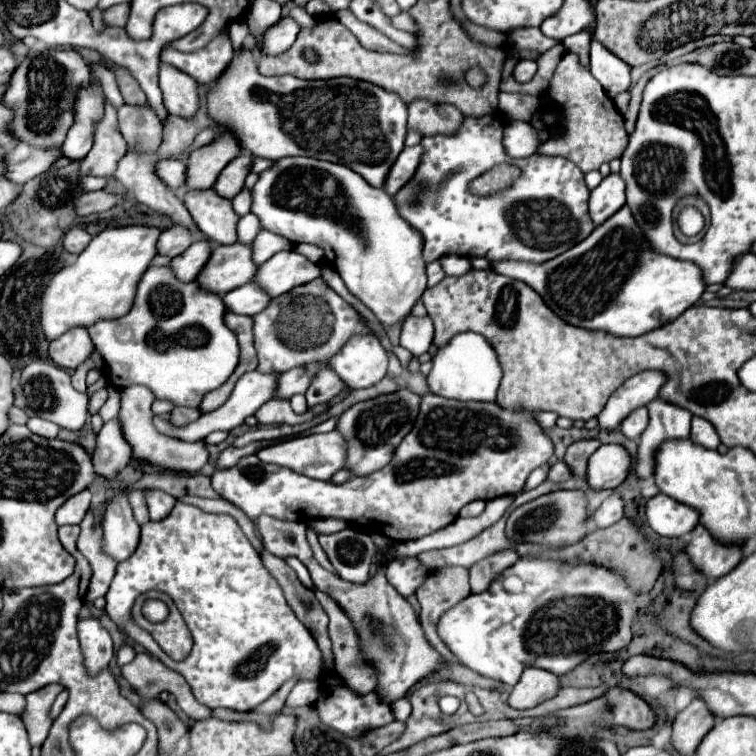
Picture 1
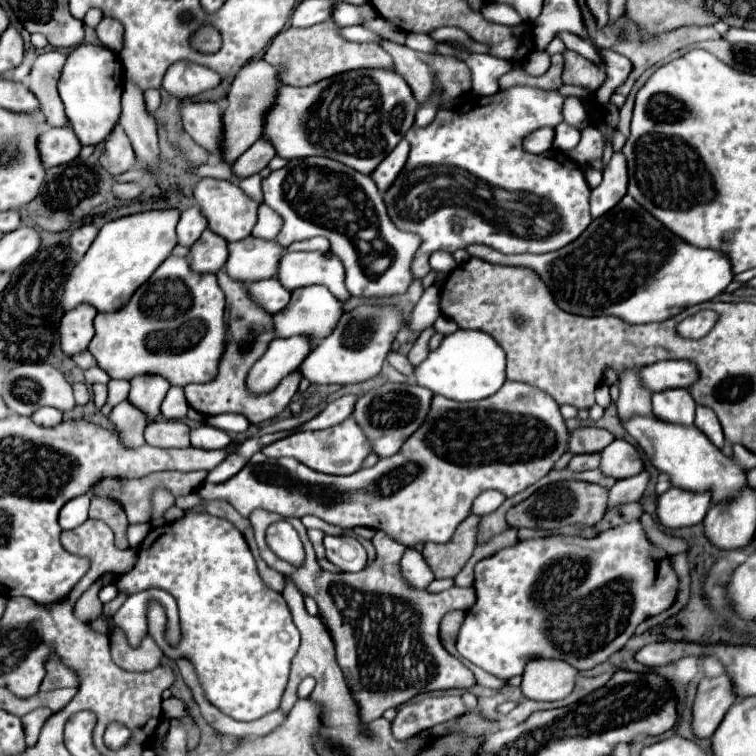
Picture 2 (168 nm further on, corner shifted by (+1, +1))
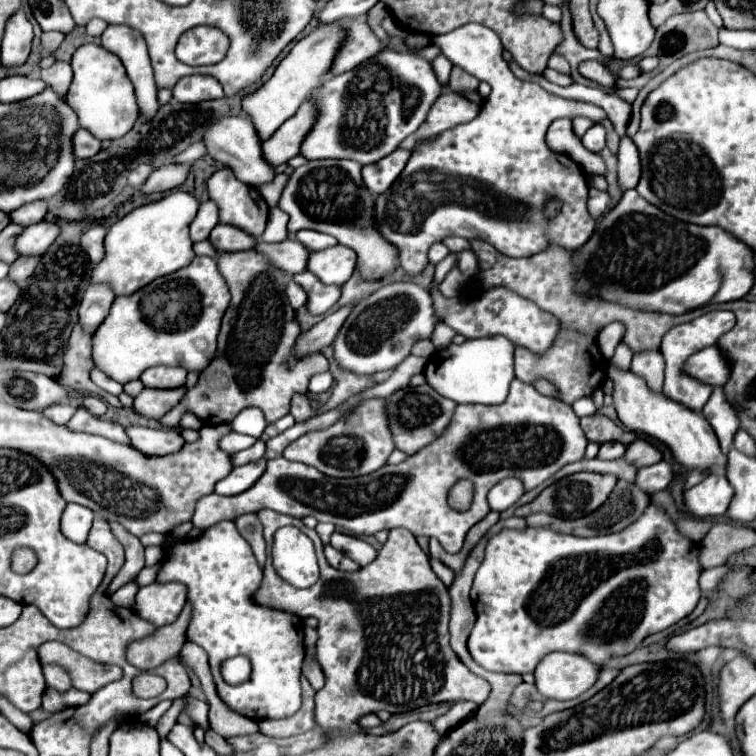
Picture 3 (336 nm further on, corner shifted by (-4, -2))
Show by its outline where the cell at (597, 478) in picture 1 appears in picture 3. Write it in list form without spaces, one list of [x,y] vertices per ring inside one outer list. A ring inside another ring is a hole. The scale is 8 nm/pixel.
[[[637,439],[637,441],[633,441],[633,443],[627,445],[623,459],[629,465],[641,469],[641,467],[647,467],[647,465],[653,465],[653,463],[661,461],[661,453],[651,443],[647,443],[643,439]]]

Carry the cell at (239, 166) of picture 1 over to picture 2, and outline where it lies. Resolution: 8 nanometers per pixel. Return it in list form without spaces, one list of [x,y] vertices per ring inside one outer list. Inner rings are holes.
[[[260,138],[232,164],[232,170],[234,170],[236,178],[248,178],[248,176],[260,172],[262,168],[266,168],[274,156],[276,156],[276,150],[272,148],[272,144],[268,144],[268,140],[264,140],[264,138]]]

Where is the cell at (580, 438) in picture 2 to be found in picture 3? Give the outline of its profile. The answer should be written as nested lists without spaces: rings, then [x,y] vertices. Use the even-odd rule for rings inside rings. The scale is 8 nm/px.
[[[589,415],[581,419],[581,429],[585,431],[587,441],[591,443],[607,443],[607,441],[617,441],[623,445],[629,445],[631,441],[637,439],[635,433],[625,431],[623,427],[617,427],[611,419],[603,415]]]

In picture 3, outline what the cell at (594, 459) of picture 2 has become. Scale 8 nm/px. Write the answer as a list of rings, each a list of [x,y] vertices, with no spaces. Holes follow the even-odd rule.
[[[605,443],[605,445],[601,445],[601,449],[597,453],[597,459],[613,461],[613,459],[623,457],[623,453],[625,453],[625,445],[621,445],[621,443]]]

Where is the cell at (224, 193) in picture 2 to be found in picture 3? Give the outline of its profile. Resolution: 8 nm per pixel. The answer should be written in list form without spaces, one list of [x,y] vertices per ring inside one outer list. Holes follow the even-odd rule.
[[[219,169],[207,181],[209,199],[219,207],[219,221],[259,239],[267,223],[267,203],[259,191],[241,183],[229,169]]]

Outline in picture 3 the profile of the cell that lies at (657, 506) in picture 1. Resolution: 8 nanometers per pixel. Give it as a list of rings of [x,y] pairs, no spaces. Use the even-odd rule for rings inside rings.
[[[719,473],[707,475],[701,483],[683,493],[687,511],[699,519],[723,515],[731,503],[731,497],[733,487],[725,479],[725,475]]]

